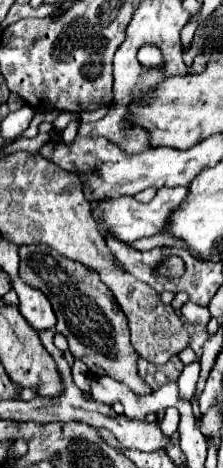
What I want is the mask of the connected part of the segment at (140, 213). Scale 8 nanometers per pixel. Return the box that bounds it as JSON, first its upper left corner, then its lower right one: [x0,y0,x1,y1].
[94,186,188,242]

